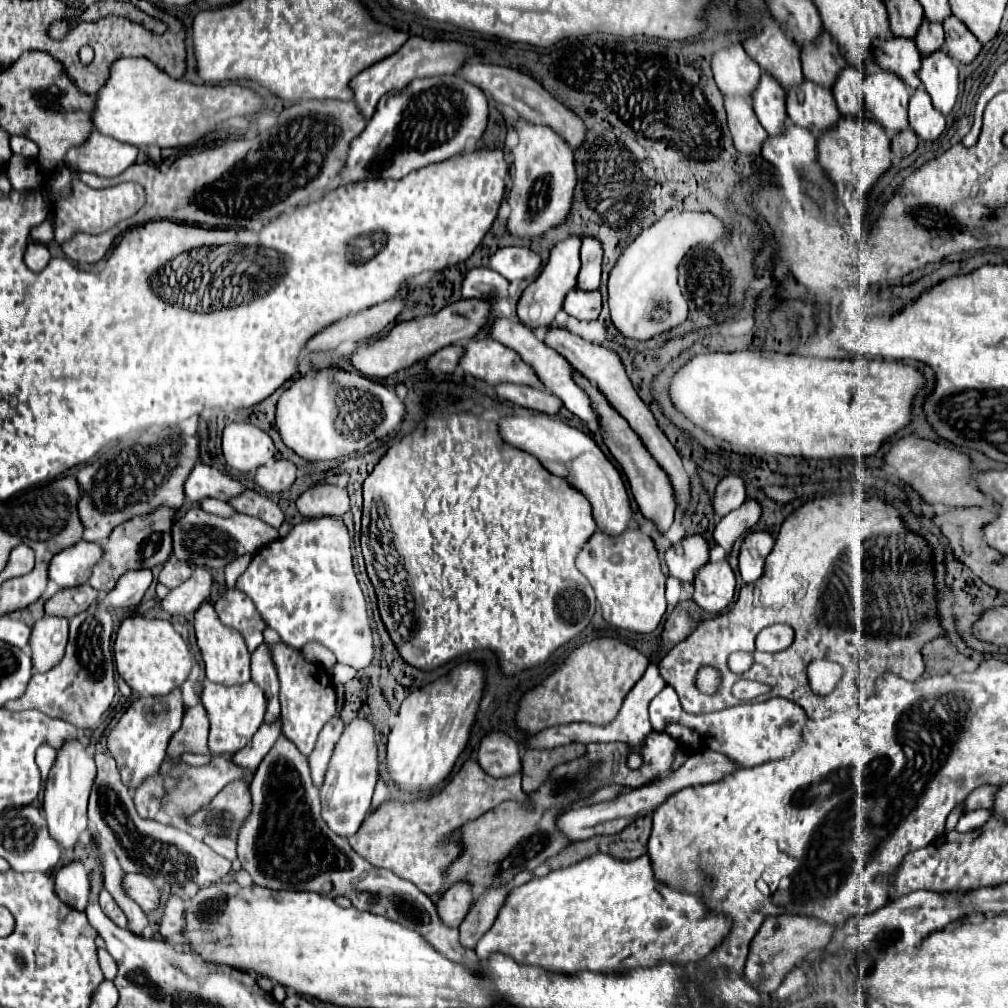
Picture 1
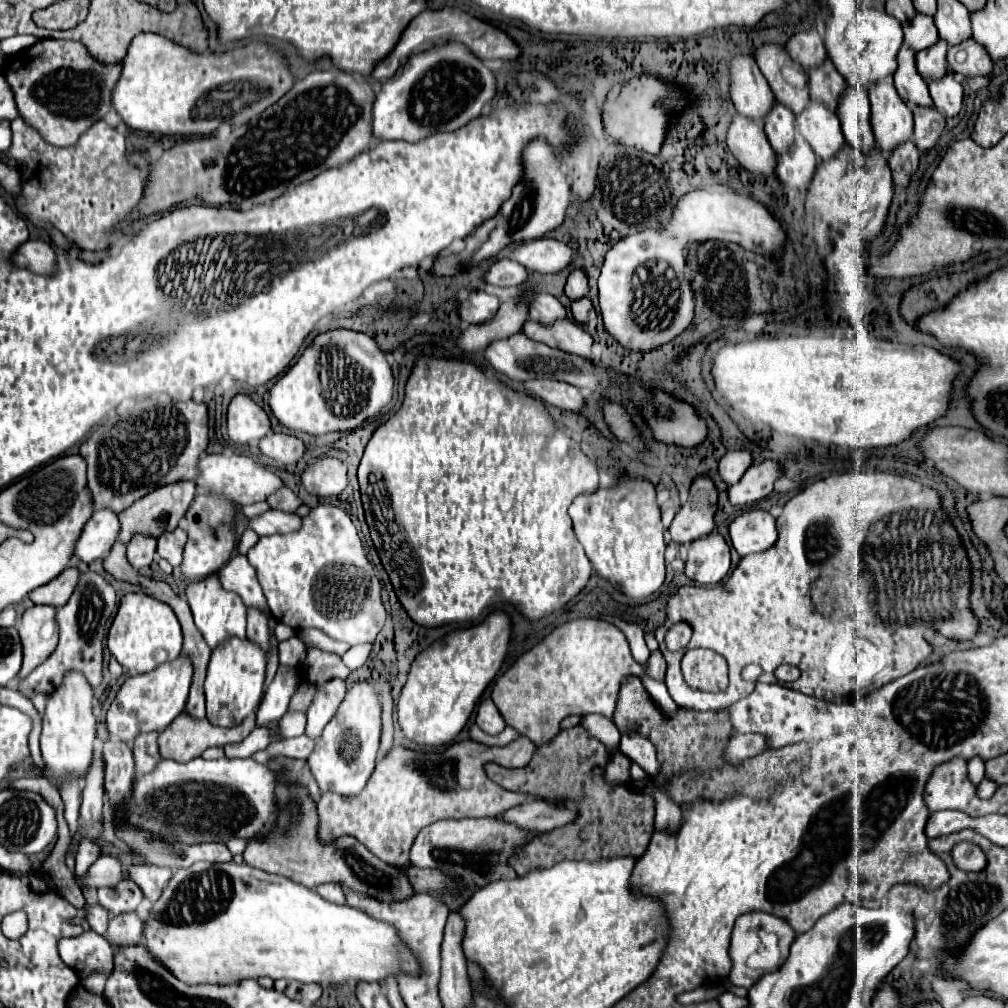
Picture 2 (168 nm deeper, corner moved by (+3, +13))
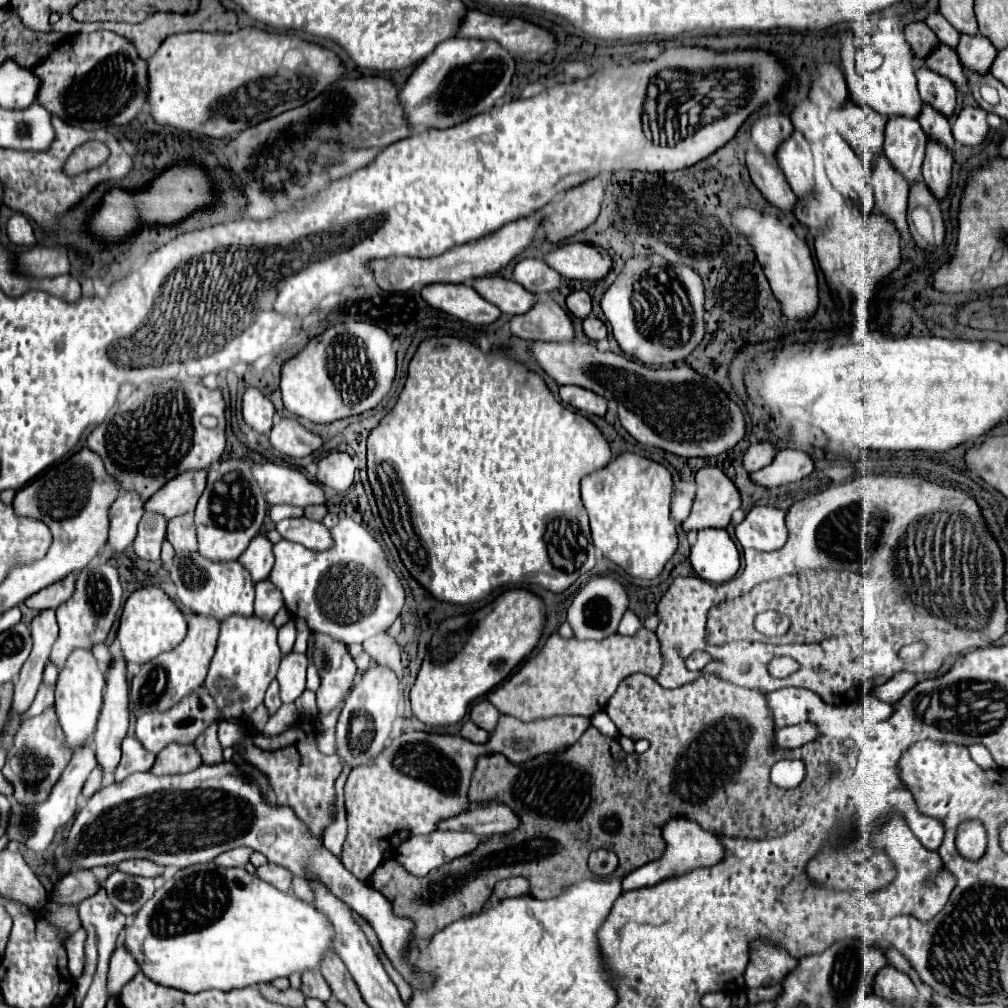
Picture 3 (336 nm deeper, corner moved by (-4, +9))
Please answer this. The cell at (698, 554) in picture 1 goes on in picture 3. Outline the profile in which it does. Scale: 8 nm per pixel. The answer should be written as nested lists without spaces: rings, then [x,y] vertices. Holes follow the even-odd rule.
[[[706,466],[696,474],[696,498],[682,530],[698,532],[704,528],[726,528],[736,508],[740,508],[736,486],[722,470]]]

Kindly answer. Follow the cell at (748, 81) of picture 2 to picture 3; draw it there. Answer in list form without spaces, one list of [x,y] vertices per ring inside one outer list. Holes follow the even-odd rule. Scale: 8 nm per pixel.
[[[766,114],[752,124],[752,142],[772,158],[780,142],[792,134],[790,130],[794,126],[786,114]]]

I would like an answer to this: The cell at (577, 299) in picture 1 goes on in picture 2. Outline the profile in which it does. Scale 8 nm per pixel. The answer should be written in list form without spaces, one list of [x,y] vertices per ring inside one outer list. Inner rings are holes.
[[[589,298],[575,300],[575,302],[571,302],[571,312],[573,312],[573,318],[575,318],[577,324],[587,324],[589,316],[593,312],[593,304],[591,304]]]

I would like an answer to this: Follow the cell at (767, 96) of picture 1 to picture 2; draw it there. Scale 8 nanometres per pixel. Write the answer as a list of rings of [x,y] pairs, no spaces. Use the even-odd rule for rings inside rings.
[[[775,104],[765,118],[765,134],[775,154],[787,154],[795,142],[795,114],[783,104]]]

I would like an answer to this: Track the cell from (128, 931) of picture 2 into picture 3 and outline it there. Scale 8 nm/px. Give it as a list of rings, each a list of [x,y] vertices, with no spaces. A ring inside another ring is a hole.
[[[118,942],[112,958],[110,958],[110,972],[108,972],[108,992],[110,996],[118,998],[122,986],[134,978],[134,972],[138,972],[138,962],[134,960],[132,952],[126,952],[126,946]]]

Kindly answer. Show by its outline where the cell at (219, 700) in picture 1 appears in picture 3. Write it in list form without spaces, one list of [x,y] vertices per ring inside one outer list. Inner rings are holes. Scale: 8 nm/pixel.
[[[230,616],[220,624],[220,638],[216,646],[216,654],[212,658],[208,676],[206,676],[206,690],[214,696],[222,720],[242,724],[250,718],[250,714],[264,702],[264,694],[270,682],[276,678],[282,652],[276,642],[278,630],[272,622],[258,620],[256,616],[242,618]]]

